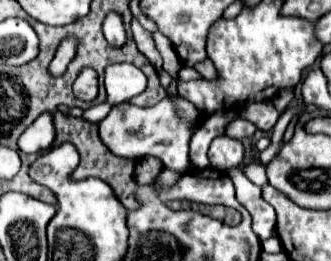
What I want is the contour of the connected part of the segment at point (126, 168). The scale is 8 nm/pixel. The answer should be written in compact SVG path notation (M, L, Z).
M55 114L55 130L57 130L57 138L55 138L55 146L63 144L63 142L71 142L81 156L79 166L75 168L73 176L75 180L83 180L89 176L97 176L101 180L105 180L113 190L115 196L121 200L121 204L127 210L133 210L139 206L139 200L135 198L135 190L137 190L137 180L133 180L133 172L135 172L135 162L129 158L121 158L115 156L113 152L109 152L109 148L105 148L105 144L99 138L99 128L93 122L87 122L83 118L73 118L67 114Z

